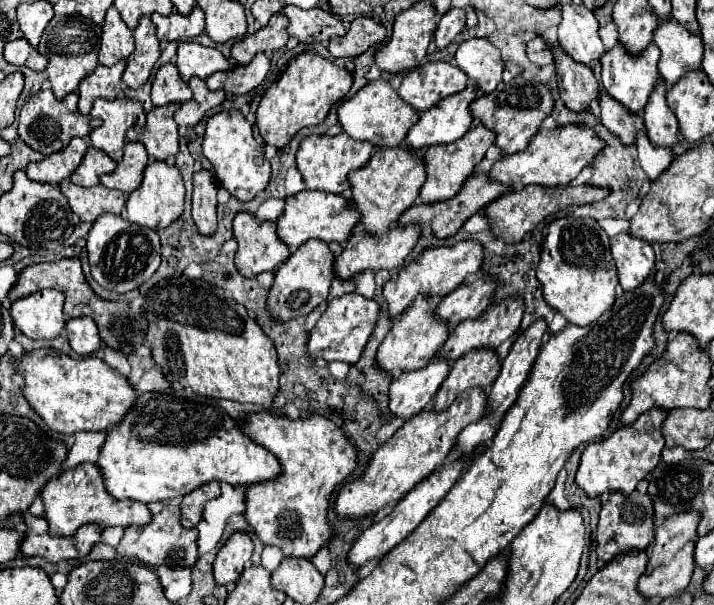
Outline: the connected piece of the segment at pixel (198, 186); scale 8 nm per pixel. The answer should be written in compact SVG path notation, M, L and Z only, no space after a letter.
M206 169L194 173L194 195L192 195L192 219L202 235L216 231L216 189L214 175Z

